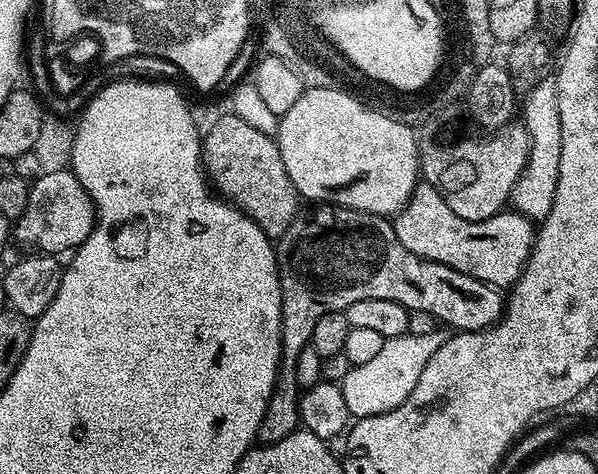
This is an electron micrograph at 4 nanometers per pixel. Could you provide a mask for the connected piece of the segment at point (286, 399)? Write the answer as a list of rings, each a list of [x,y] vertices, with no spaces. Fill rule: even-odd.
[[[317,203],[307,212],[301,211],[292,219],[290,226],[275,241],[276,273],[280,279],[282,294],[282,322],[280,323],[280,350],[283,353],[280,370],[276,374],[276,385],[270,394],[270,402],[266,406],[266,414],[262,414],[262,422],[258,426],[257,441],[260,444],[282,442],[282,438],[290,438],[300,427],[300,395],[302,389],[296,380],[296,363],[298,354],[309,347],[314,330],[314,322],[327,312],[343,312],[345,308],[354,306],[354,302],[362,302],[362,298],[386,298],[389,302],[398,302],[398,306],[414,310],[426,310],[426,314],[434,314],[441,325],[449,324],[456,332],[477,332],[490,328],[504,314],[505,297],[501,289],[490,284],[483,284],[473,276],[462,274],[445,264],[430,262],[418,254],[410,254],[402,242],[398,242],[396,229],[391,219],[366,214],[358,210],[343,208],[337,204]]]

